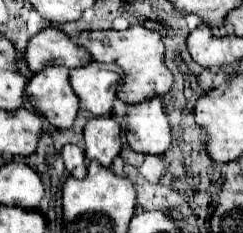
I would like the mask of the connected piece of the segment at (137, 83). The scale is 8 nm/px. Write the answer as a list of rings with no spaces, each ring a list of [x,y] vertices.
[[[132,25],[126,31],[84,31],[78,43],[90,51],[94,61],[116,63],[124,69],[126,85],[118,89],[118,97],[128,105],[138,105],[154,97],[164,97],[174,85],[174,75],[164,63],[164,43],[158,31],[146,29],[142,25]]]

